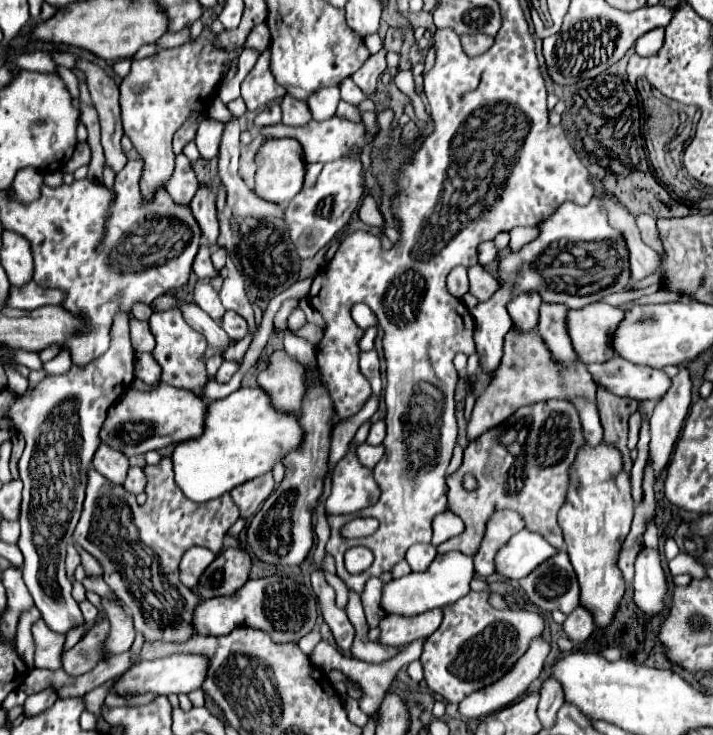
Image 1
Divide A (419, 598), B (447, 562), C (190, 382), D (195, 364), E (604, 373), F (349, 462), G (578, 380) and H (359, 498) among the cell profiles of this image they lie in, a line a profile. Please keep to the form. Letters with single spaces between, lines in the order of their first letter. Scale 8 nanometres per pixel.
A B
C D
E
F H
G

